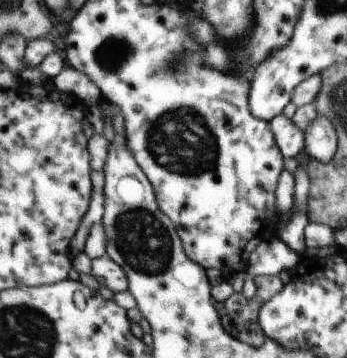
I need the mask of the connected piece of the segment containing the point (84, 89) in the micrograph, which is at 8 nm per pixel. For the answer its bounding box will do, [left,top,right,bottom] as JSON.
[51,67,101,108]

